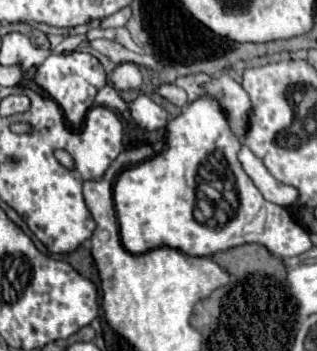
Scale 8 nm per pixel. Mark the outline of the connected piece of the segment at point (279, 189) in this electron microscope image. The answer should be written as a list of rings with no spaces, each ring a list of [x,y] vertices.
[[[241,146],[239,162],[241,162],[243,170],[249,174],[249,178],[255,182],[255,186],[261,190],[263,198],[267,198],[269,202],[279,204],[279,206],[291,206],[293,202],[297,202],[297,198],[299,198],[297,190],[293,186],[287,186],[287,184],[275,180],[269,174],[269,170],[265,168],[265,164],[247,146]]]

